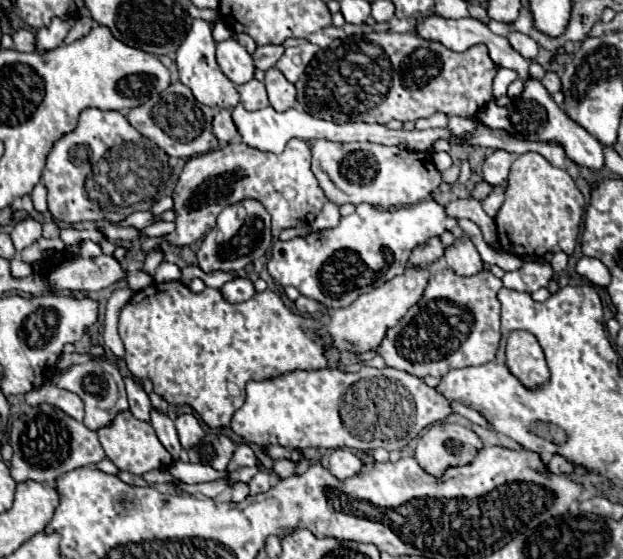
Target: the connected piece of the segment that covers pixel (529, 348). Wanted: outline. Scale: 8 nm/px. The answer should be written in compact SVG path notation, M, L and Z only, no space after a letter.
M512 331L506 345L508 367L526 387L534 387L534 383L546 383L550 377L542 347L536 337L528 331Z

